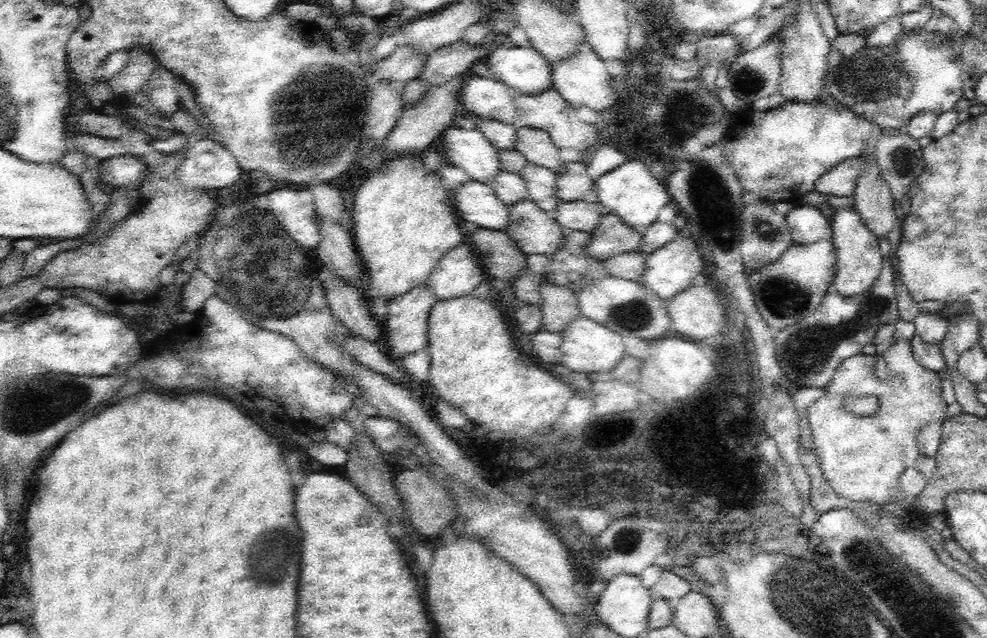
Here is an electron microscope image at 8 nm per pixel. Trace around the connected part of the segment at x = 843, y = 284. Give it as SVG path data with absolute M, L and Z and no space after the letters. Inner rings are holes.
M842 208L836 212L832 222L832 242L836 248L836 260L838 260L838 272L834 282L828 288L828 294L840 294L840 296L856 296L872 290L876 282L880 280L882 268L884 268L884 256L880 254L878 238L866 228L862 218L852 208Z

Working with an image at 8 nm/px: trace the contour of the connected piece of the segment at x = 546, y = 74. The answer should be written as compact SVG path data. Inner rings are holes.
M492 44L486 66L496 80L506 82L520 96L534 96L554 88L552 62L534 48L500 48Z

